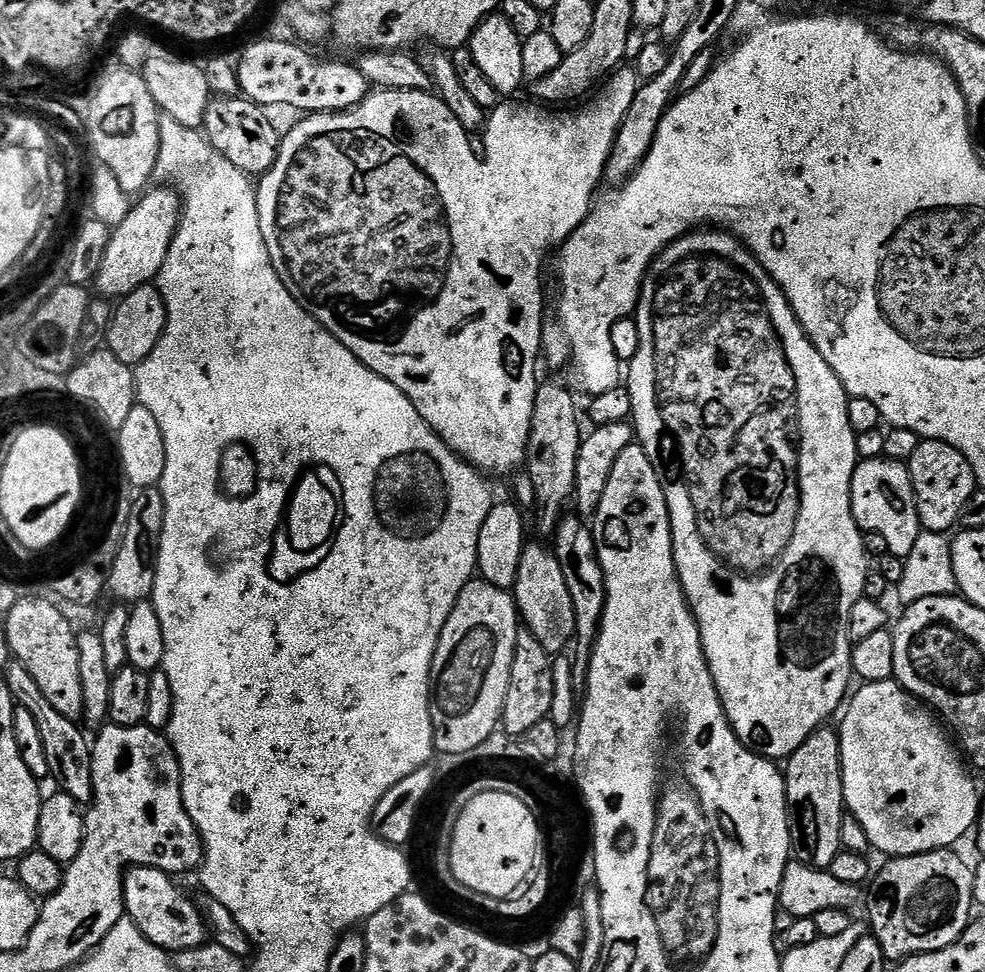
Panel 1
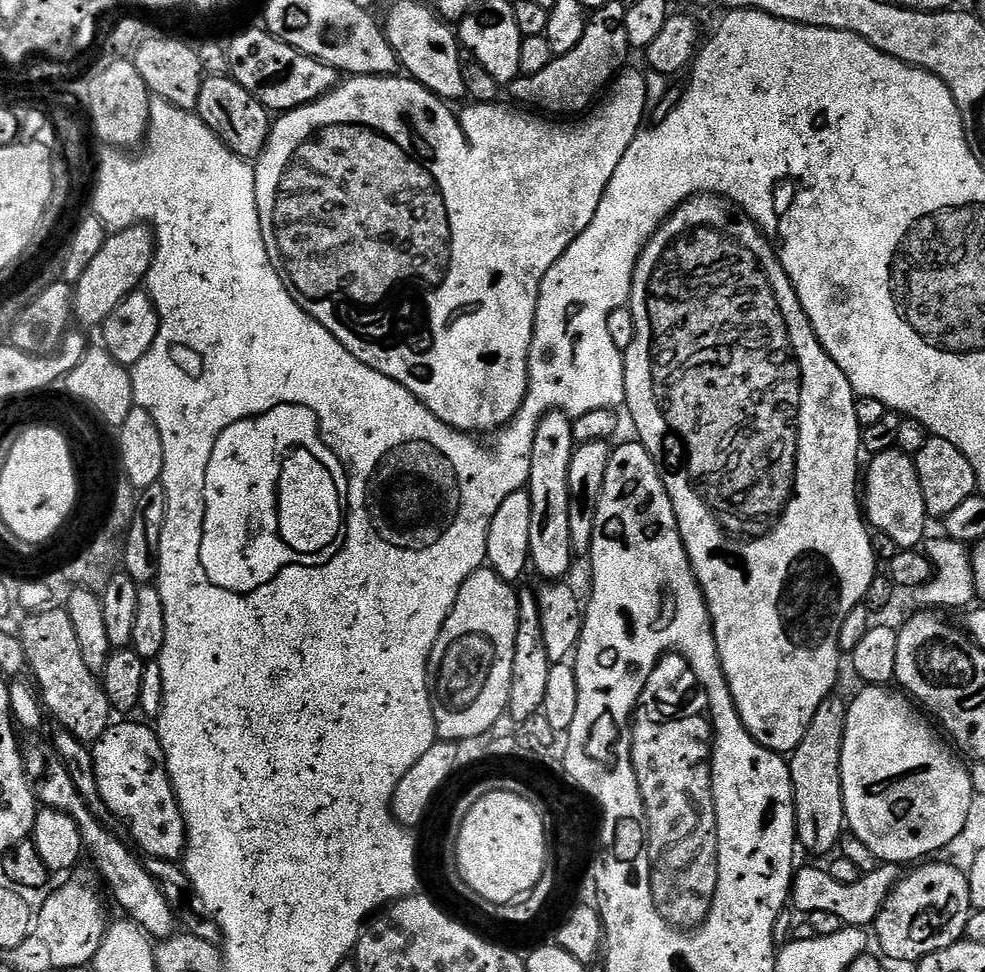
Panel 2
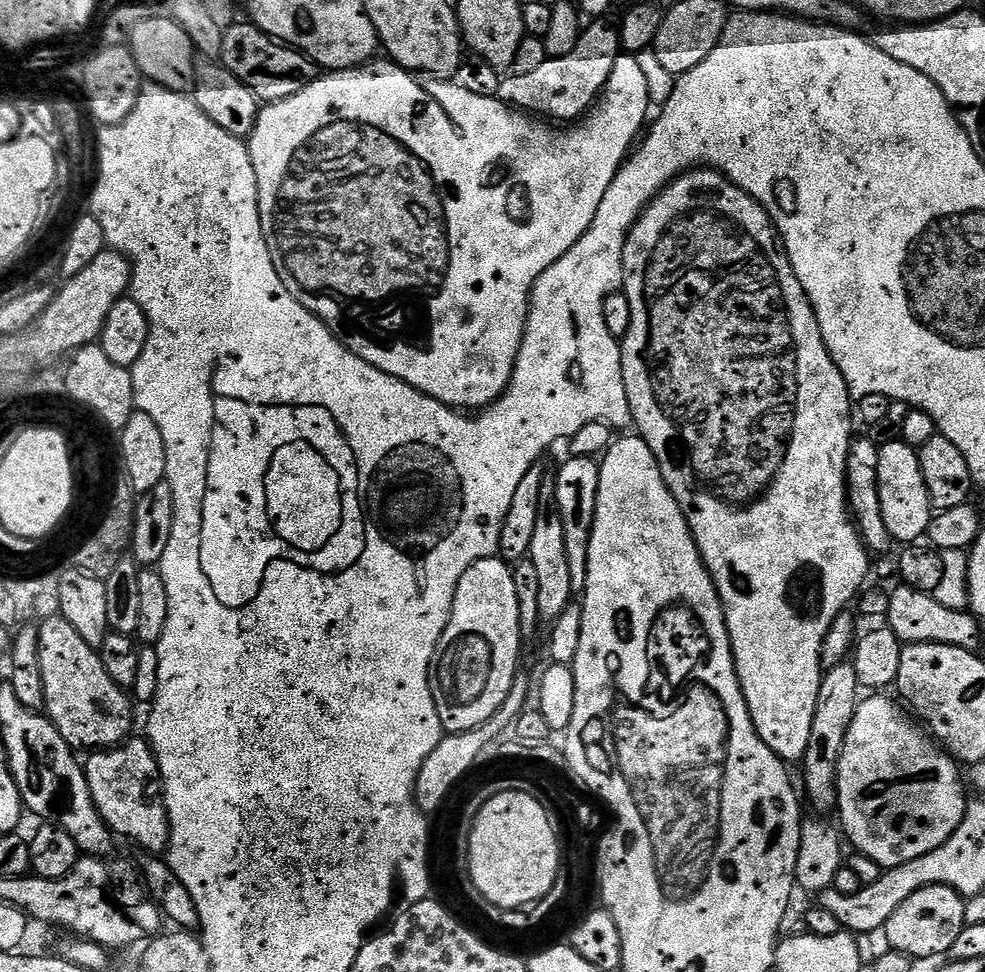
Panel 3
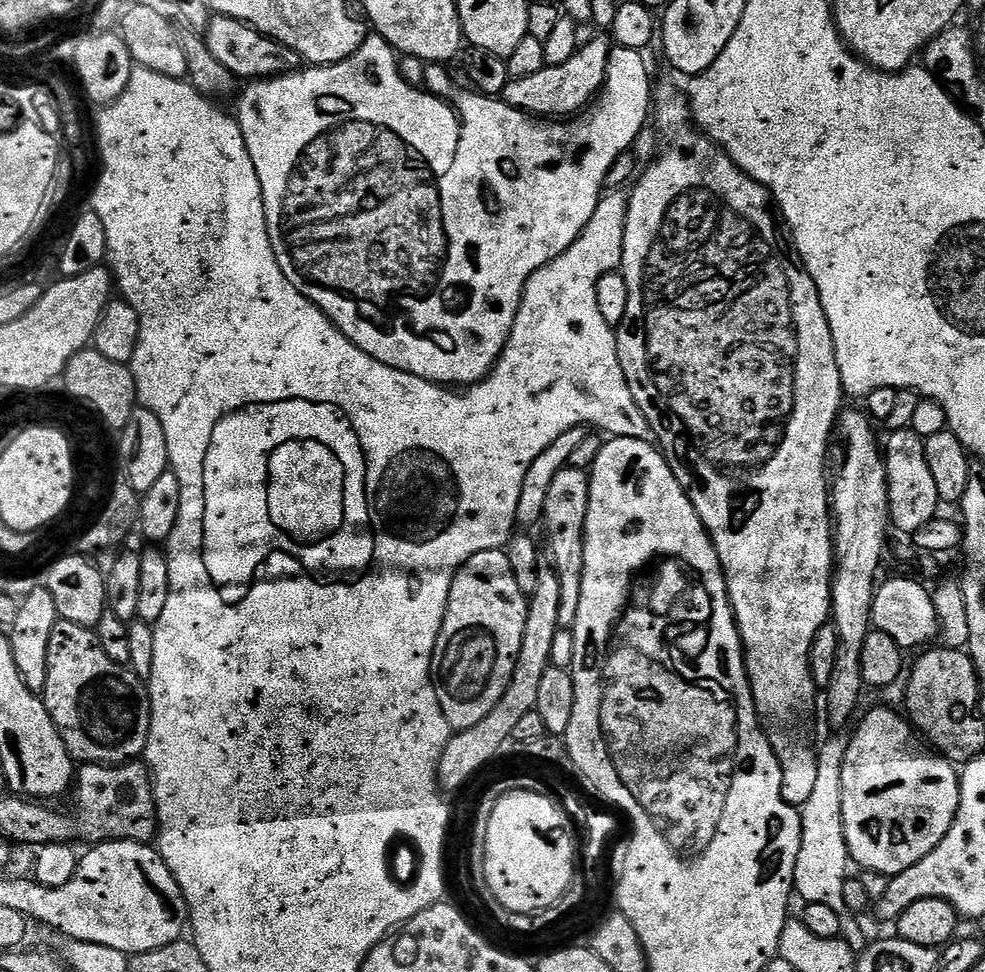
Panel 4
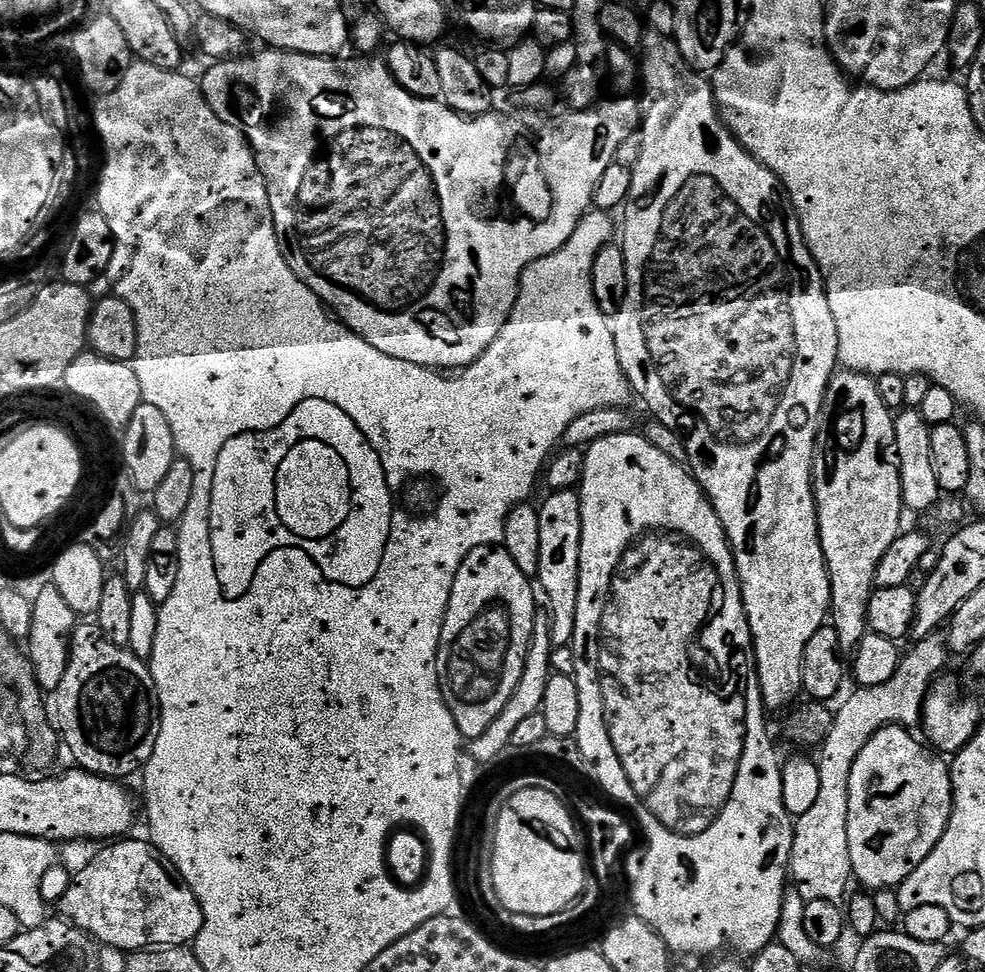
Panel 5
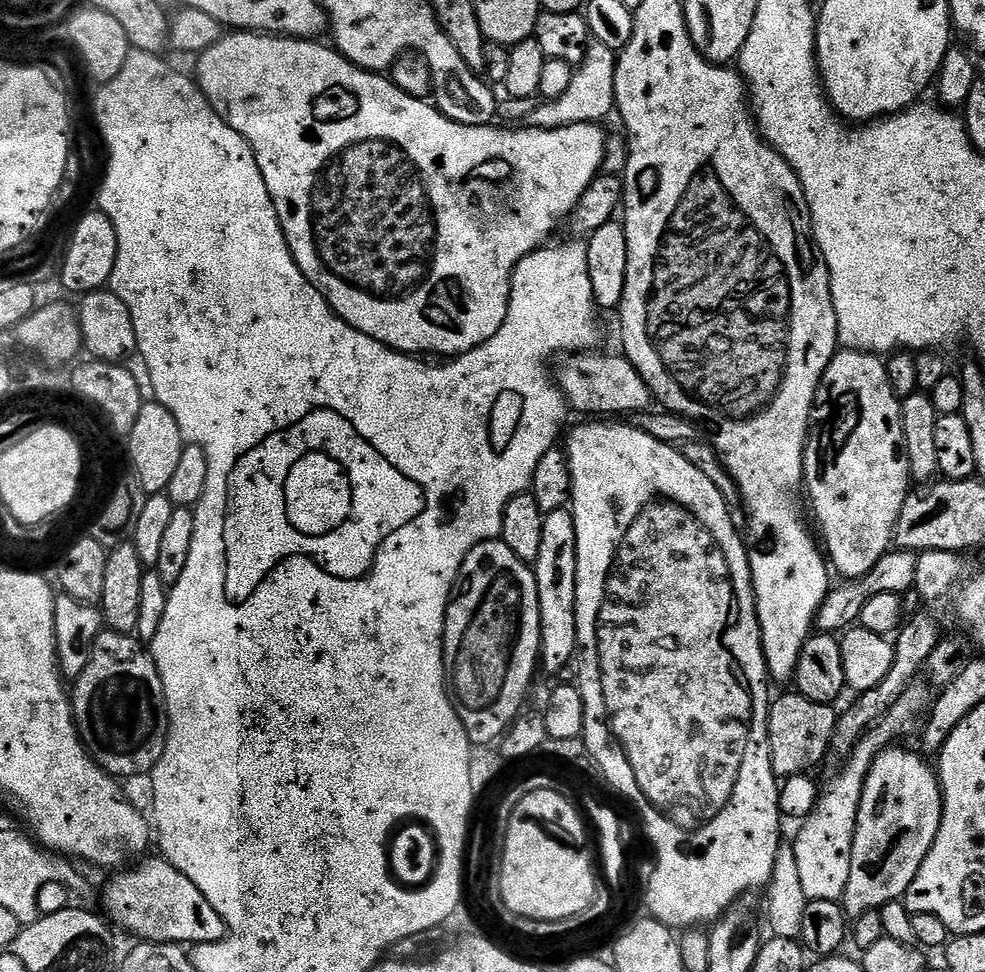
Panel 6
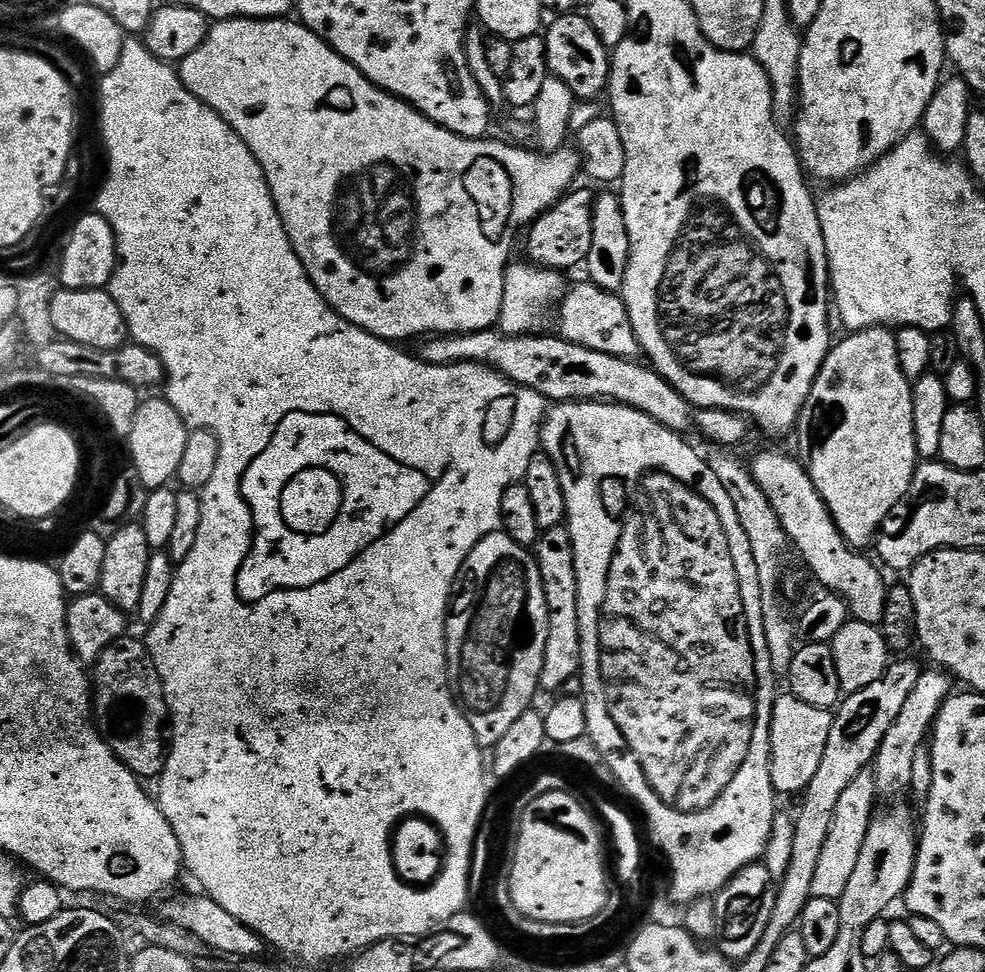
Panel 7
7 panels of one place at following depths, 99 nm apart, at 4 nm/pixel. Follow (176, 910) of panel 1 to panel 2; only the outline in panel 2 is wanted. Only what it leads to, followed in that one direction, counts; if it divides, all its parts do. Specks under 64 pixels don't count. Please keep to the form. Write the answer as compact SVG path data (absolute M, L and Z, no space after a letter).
M47 739L36 740L33 744L25 743L22 755L24 757L24 773L28 775L28 781L37 801L43 807L62 810L62 814L70 814L70 818L74 818L74 822L78 822L78 830L84 839L85 853L89 857L92 855L92 860L96 863L101 878L108 883L108 888L112 891L117 906L124 911L121 913L127 919L134 921L143 932L147 932L149 937L155 938L157 941L166 940L173 935L172 915L174 915L174 909L160 892L158 881L148 873L145 861L129 845L123 844L114 835L108 833L97 822L93 814L90 814L86 802L79 796L78 790L74 790L74 782L71 781L70 774L66 774L66 766L58 758L51 743Z

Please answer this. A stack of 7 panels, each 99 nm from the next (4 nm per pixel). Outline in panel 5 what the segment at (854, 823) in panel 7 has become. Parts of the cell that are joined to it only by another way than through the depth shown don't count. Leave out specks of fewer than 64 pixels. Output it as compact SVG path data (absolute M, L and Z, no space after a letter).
M943 635L927 636L924 640L915 641L909 652L903 653L898 670L890 682L882 682L882 686L857 687L848 697L843 697L844 705L836 708L832 725L826 734L823 743L819 745L818 779L822 781L822 787L818 790L818 799L814 807L807 814L798 817L794 824L796 837L792 847L792 863L790 865L790 880L794 885L794 891L804 901L810 900L834 900L843 901L849 895L848 880L853 879L852 863L850 862L850 842L848 841L848 815L850 814L850 772L854 770L854 762L858 754L862 754L862 746L870 742L870 738L878 730L889 728L892 724L898 724L902 728L915 729L924 719L924 703L928 697L928 691L936 683L944 663L950 660L948 645Z

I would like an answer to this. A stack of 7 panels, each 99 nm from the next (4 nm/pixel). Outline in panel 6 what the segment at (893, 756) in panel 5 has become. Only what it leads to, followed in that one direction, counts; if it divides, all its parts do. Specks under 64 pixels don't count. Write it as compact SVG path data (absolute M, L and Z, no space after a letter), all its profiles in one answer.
M889 746L874 758L870 772L866 774L866 786L862 790L862 802L858 806L858 822L854 830L854 854L850 854L850 882L846 882L844 899L845 912L855 918L873 910L879 910L890 902L900 900L914 882L942 820L944 795L940 792L937 773L927 764L923 755L907 752L900 746Z

